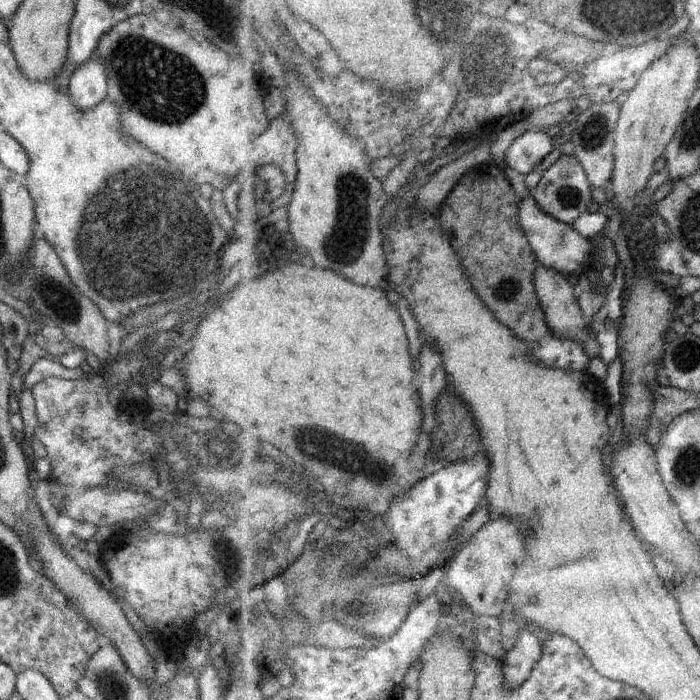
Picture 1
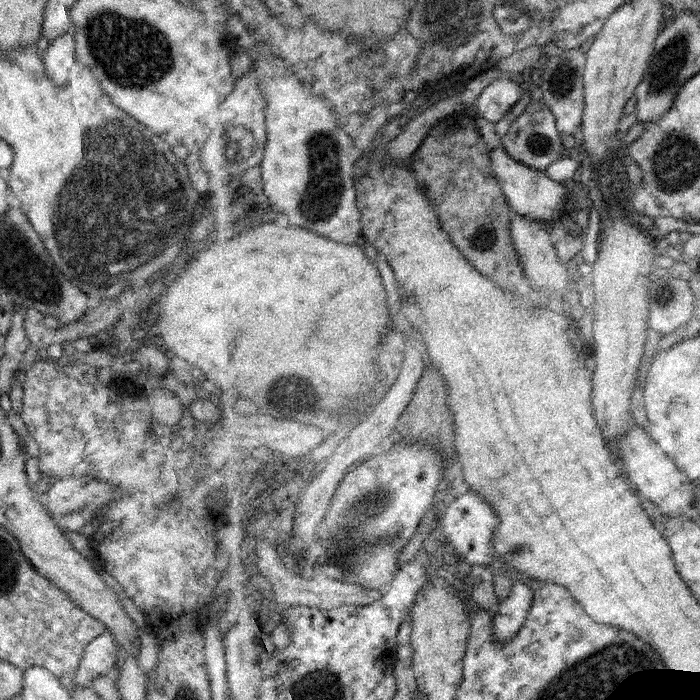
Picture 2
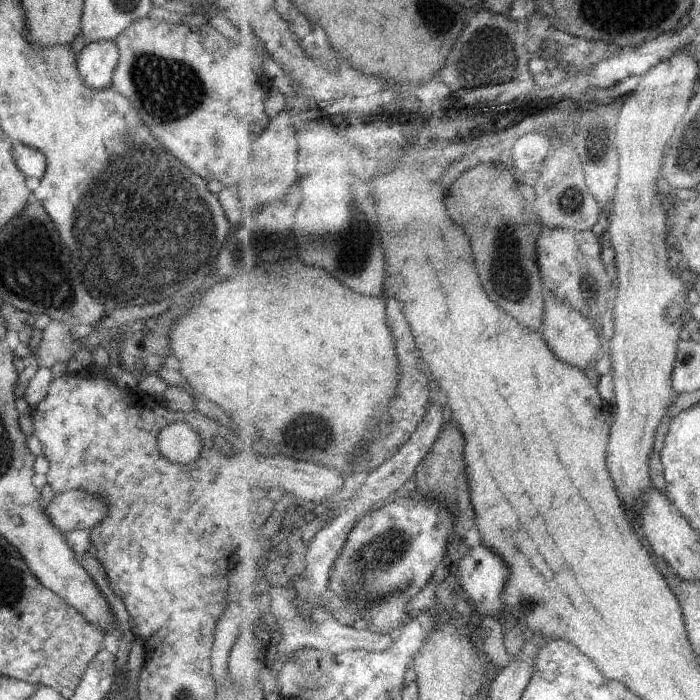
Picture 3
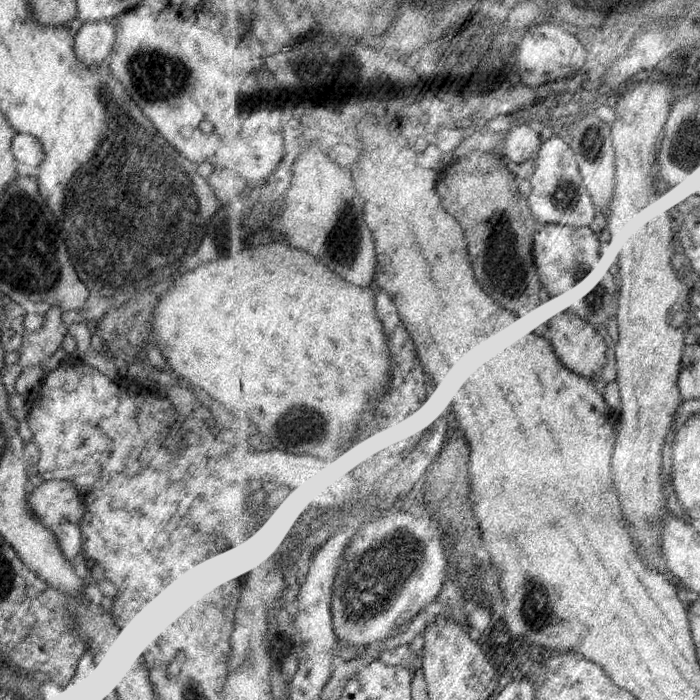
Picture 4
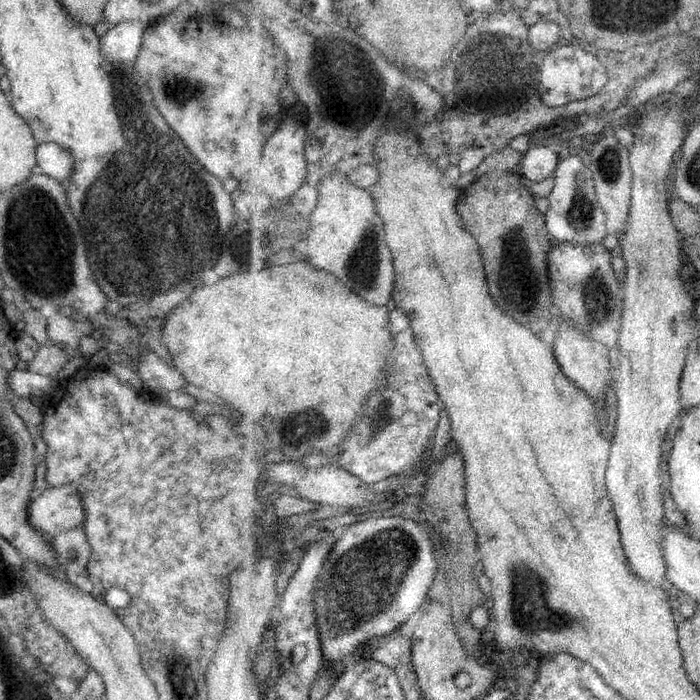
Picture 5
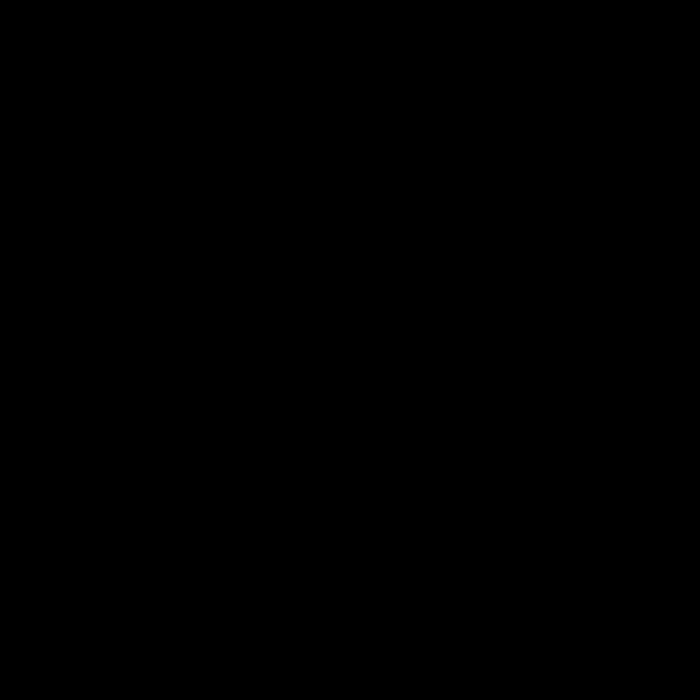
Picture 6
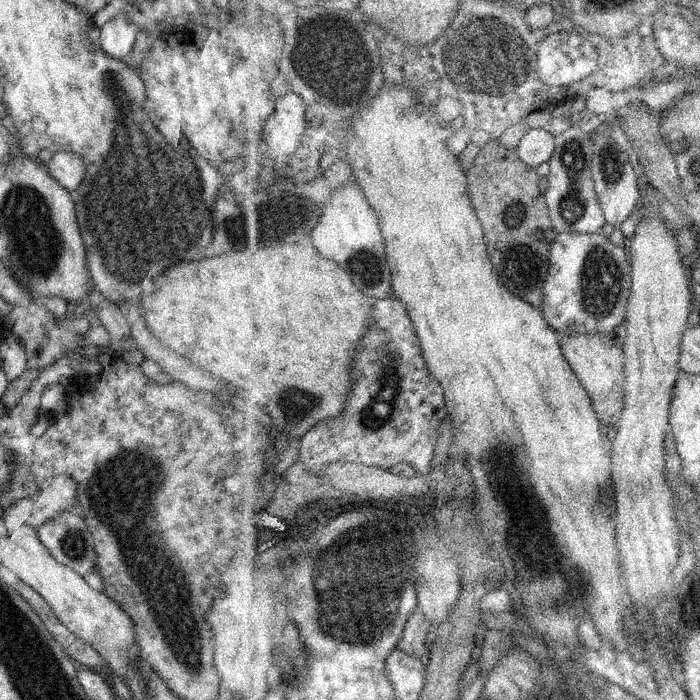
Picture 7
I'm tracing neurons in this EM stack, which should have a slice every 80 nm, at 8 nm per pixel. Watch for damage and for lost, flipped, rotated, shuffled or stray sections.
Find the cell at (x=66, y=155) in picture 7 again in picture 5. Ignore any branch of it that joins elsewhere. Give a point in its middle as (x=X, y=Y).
(x=54, y=160)

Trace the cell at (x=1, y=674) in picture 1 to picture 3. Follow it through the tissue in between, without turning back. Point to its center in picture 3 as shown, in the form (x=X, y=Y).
(x=3, y=695)

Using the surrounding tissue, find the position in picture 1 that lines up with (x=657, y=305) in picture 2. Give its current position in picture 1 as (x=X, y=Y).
(x=679, y=364)

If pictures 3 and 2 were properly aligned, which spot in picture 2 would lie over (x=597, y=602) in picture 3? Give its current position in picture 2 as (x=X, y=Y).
(x=586, y=547)

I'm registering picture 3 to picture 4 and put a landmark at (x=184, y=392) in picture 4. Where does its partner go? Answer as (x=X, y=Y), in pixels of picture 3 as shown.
(x=192, y=401)

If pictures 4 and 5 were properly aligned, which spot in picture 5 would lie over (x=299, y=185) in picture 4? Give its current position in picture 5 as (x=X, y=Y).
(x=321, y=205)

